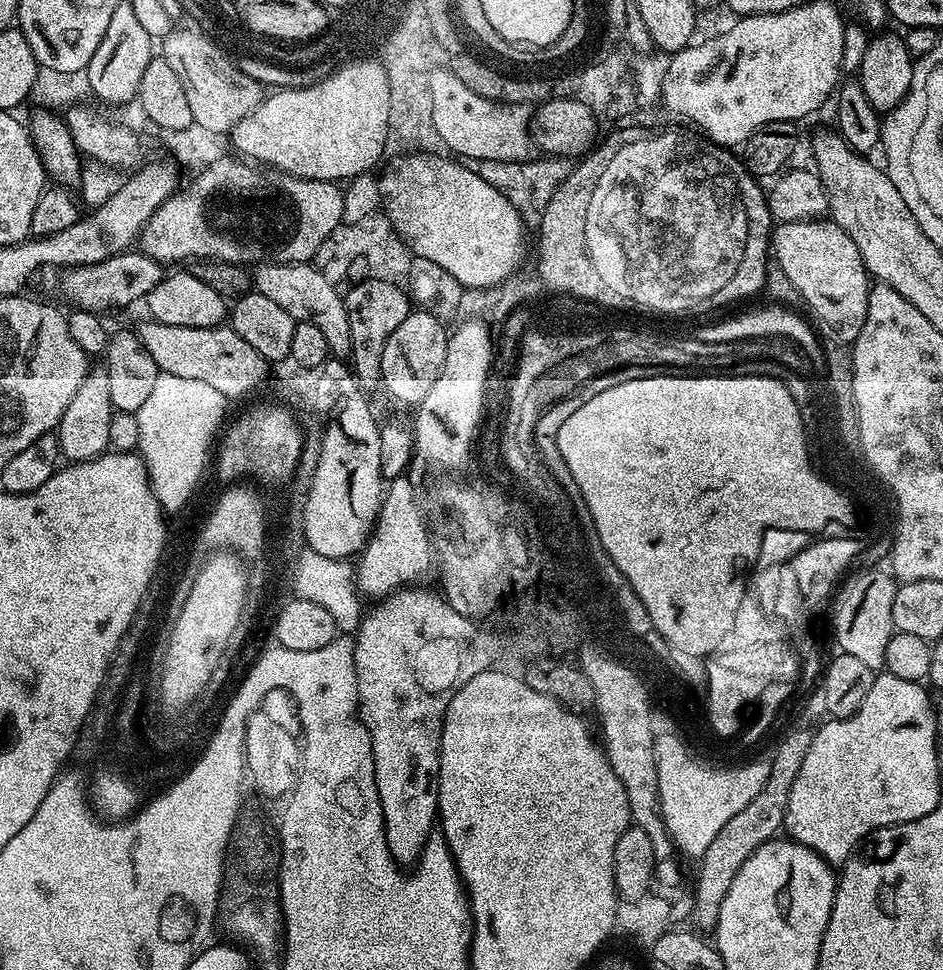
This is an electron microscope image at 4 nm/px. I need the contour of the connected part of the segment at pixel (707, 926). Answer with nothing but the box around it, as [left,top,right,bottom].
[692,726,813,933]

